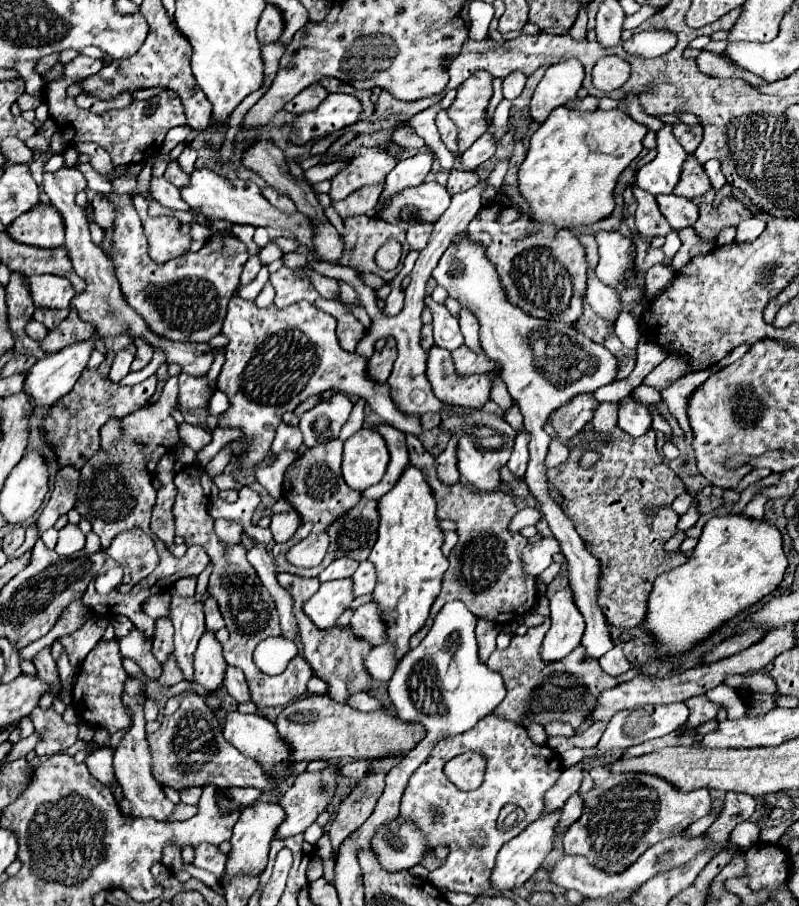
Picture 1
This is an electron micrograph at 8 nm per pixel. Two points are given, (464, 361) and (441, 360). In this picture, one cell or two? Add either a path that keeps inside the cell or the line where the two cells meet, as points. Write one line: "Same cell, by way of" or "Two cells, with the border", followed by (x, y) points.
Two cells, with the border (451, 351), (452, 360), (454, 361), (454, 366), (458, 374), (463, 374), (466, 376), (474, 374), (491, 374)

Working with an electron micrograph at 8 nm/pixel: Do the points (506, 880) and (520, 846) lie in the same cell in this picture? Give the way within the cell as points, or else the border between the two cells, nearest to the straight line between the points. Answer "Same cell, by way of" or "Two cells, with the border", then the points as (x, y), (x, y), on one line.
Same cell, by way of (506, 874), (517, 857)

